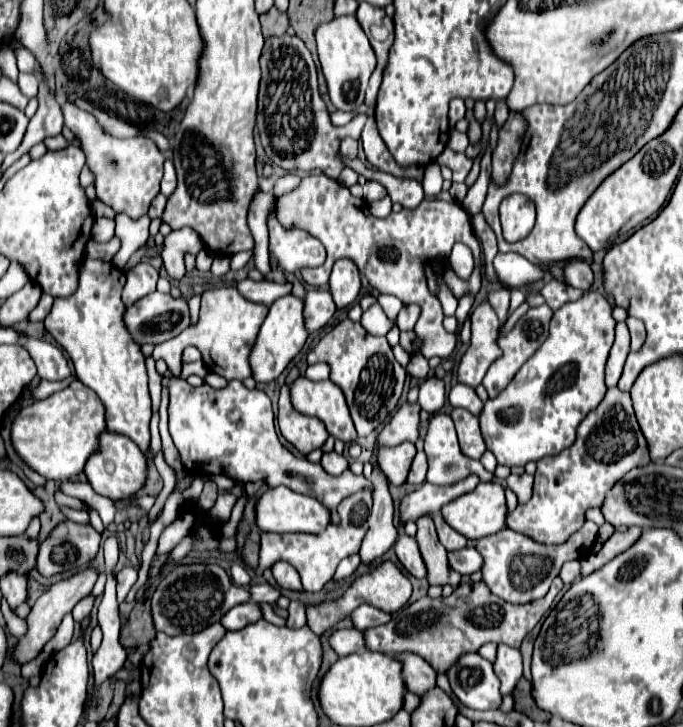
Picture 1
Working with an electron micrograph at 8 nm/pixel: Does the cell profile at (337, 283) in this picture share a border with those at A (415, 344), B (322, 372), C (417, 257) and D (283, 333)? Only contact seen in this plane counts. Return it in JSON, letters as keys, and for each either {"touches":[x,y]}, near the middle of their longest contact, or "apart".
{"A":"apart","B":"apart","C":{"touches":[334,263]},"D":"apart"}

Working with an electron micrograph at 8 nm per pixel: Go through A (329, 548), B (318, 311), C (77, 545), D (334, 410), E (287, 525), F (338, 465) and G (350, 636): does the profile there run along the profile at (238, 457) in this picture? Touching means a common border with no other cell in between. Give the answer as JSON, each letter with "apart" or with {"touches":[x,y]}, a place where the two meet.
{"A":{"touches":[347,496]},"B":"apart","C":"apart","D":"apart","E":{"touches":[302,494]},"F":{"touches":[331,474]},"G":"apart"}

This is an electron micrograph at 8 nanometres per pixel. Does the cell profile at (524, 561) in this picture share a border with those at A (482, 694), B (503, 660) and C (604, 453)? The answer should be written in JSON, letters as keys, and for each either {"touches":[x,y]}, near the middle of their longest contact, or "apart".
{"A":"apart","B":"apart","C":{"touches":[542,541]}}

